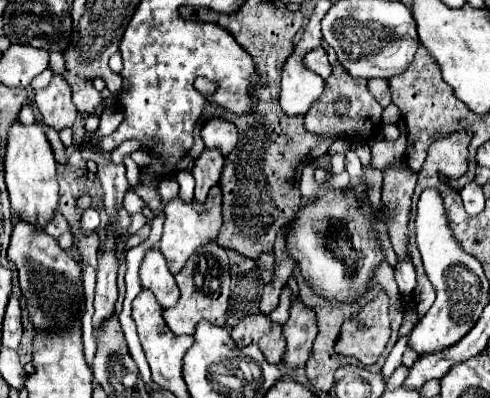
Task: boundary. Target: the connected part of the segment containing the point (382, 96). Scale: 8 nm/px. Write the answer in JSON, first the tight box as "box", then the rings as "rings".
{"box":[369,79,391,107],"rings":[[[371,79],[369,81],[369,89],[371,89],[373,97],[379,101],[379,105],[387,107],[391,103],[391,89],[389,89],[389,81],[387,79]]]}

